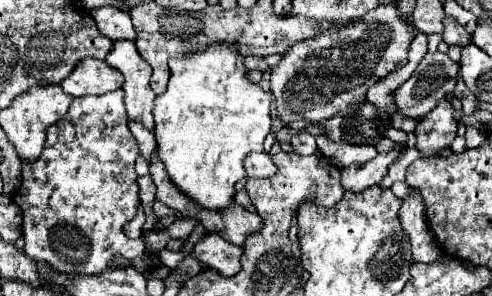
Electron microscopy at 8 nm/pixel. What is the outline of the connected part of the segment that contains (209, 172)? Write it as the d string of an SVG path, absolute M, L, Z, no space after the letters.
M211 43L207 49L185 55L183 59L169 59L171 79L165 89L155 99L155 137L159 145L159 159L163 161L171 181L199 205L219 211L227 207L233 197L233 185L245 177L243 159L247 153L263 151L263 141L271 131L269 105L271 95L261 89L259 83L247 79L249 69L235 43Z

